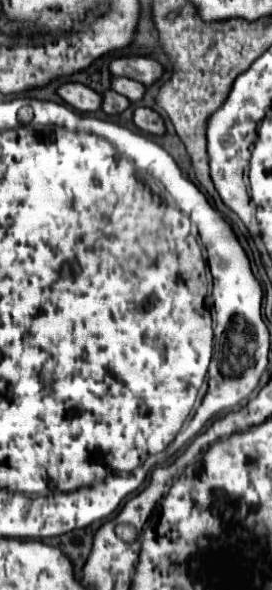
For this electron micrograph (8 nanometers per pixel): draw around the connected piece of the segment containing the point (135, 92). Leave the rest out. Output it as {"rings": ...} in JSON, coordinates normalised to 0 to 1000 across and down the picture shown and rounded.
{"rings":[[[419,131],[419,134],[412,134],[412,151],[434,154],[441,161],[471,164],[485,175],[493,175],[493,171],[515,171],[515,168],[529,164],[529,154],[537,154],[537,147],[529,147],[522,141],[485,137],[485,134],[471,134],[471,131]]]}

